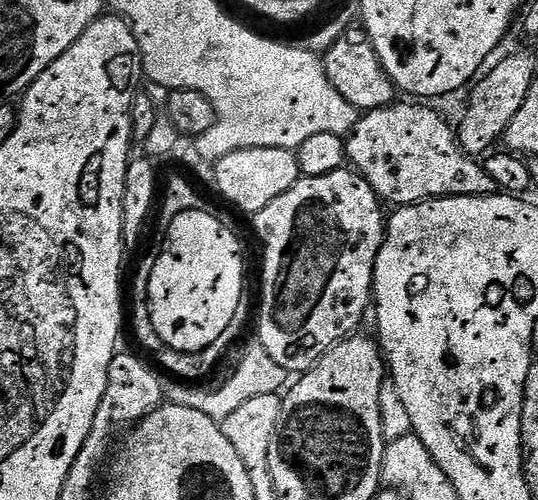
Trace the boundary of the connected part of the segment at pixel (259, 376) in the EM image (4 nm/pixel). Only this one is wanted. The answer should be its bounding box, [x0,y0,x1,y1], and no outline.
[162,342,288,422]

